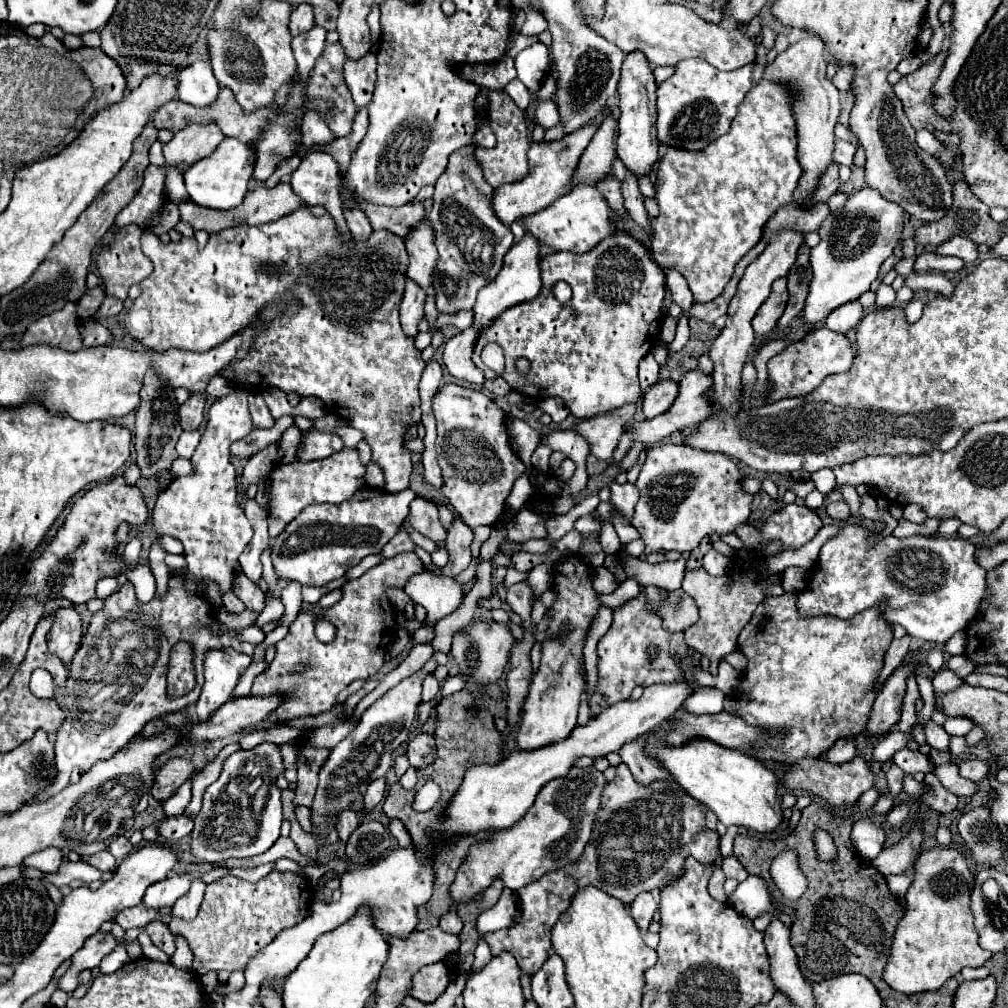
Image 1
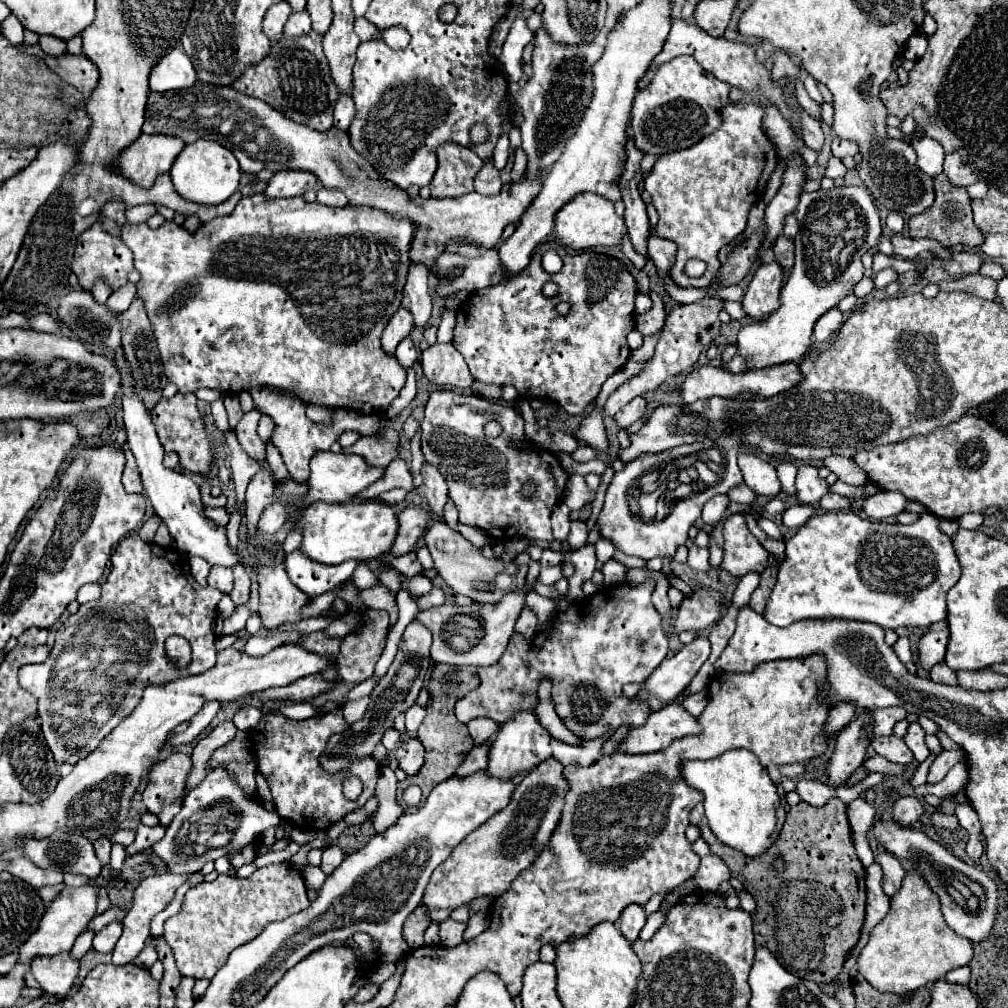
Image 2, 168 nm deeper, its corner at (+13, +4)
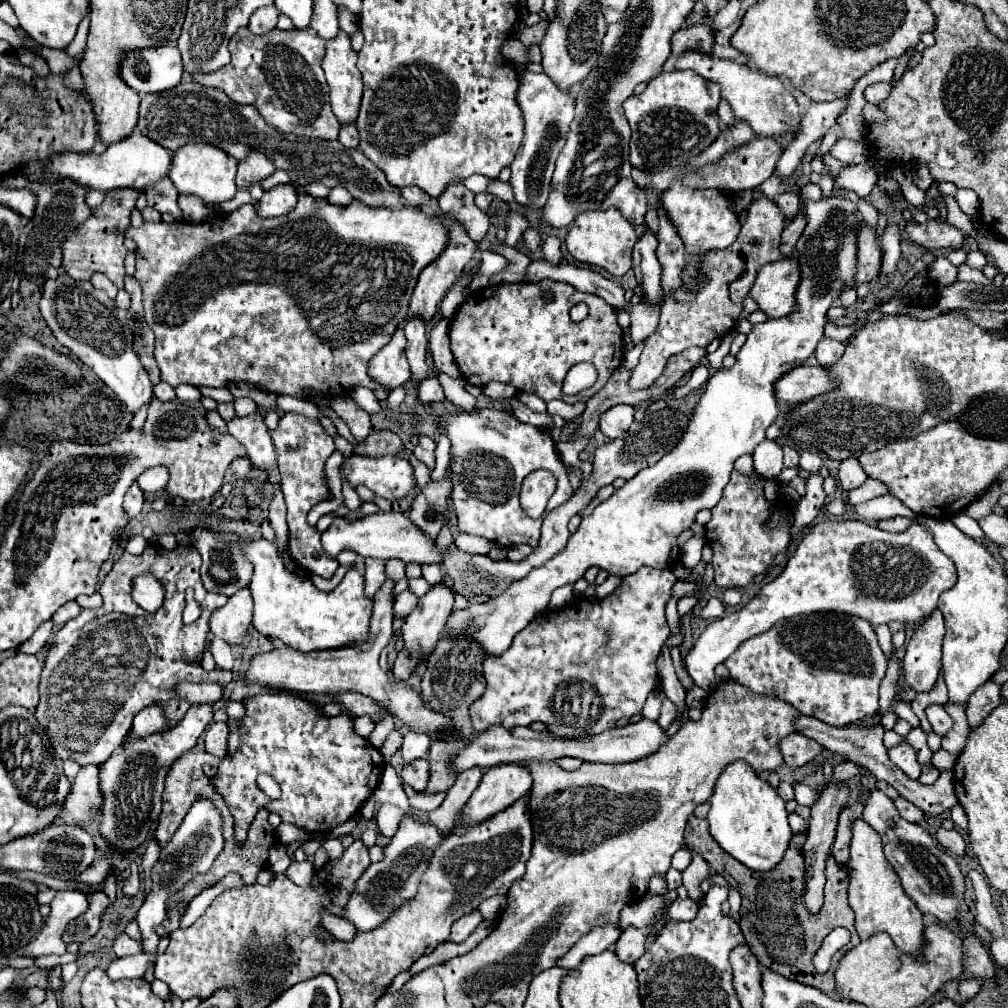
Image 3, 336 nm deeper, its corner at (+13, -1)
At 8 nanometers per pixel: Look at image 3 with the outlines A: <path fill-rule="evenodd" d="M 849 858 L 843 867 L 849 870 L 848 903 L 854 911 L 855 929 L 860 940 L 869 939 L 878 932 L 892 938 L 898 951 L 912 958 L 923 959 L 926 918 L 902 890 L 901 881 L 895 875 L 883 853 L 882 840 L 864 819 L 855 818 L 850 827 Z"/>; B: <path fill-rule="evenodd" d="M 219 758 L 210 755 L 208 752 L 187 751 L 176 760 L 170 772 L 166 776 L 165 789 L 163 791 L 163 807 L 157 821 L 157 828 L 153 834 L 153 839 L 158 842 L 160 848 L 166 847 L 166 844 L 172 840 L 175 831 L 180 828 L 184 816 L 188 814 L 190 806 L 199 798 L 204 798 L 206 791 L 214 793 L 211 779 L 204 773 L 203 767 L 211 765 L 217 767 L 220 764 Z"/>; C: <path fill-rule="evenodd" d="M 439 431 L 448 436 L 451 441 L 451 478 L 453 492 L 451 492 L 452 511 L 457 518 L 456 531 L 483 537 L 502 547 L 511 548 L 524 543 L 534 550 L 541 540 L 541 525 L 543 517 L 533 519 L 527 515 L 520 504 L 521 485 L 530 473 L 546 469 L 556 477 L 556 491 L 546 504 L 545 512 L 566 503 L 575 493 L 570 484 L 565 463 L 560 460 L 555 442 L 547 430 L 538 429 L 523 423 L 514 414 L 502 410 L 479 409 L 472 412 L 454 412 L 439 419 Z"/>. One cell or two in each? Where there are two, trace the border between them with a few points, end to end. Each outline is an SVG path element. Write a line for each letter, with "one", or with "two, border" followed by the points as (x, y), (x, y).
A: one
B: one
C: one

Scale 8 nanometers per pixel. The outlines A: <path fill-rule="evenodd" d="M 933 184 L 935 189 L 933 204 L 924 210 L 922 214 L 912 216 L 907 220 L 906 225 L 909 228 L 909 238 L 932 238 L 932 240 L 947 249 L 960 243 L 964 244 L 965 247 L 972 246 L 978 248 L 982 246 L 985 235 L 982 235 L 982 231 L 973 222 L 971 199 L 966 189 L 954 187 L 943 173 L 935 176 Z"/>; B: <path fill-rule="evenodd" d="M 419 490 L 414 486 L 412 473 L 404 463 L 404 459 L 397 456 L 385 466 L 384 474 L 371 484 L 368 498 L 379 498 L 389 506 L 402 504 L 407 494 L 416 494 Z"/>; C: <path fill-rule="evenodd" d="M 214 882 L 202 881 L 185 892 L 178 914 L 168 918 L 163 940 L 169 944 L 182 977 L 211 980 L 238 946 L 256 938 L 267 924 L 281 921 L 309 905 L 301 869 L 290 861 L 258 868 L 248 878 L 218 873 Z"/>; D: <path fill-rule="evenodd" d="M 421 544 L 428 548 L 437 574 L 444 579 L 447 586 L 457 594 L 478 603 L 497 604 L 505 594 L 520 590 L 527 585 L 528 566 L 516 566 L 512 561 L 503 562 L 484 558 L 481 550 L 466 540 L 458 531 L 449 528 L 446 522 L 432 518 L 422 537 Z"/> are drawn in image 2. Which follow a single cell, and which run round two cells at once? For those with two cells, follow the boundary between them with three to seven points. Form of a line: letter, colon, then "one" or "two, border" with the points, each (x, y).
A: one
B: two, border (407, 493), (403, 489), (392, 488), (383, 491), (379, 497)
C: one
D: one

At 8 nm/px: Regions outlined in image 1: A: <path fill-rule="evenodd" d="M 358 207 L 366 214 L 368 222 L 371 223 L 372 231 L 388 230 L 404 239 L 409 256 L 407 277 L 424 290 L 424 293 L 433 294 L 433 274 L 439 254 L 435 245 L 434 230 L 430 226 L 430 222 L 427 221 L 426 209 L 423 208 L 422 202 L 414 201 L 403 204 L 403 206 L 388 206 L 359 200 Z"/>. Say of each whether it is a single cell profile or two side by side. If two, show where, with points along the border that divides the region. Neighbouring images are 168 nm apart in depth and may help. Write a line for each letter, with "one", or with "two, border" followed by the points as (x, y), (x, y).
A: two, border (426, 220), (414, 228), (404, 239)

